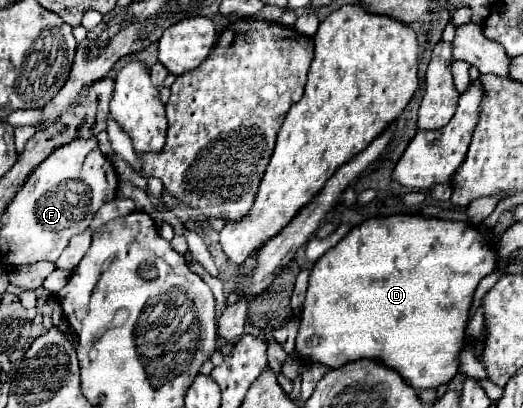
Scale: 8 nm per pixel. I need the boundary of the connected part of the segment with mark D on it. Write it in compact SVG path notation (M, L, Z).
M392 214L382 218L368 218L360 226L354 226L334 248L330 248L312 268L310 280L308 280L308 292L304 300L304 308L300 314L300 330L296 338L296 350L304 360L320 362L328 368L338 368L346 362L360 360L360 358L372 358L382 360L382 364L390 364L398 374L402 374L416 390L424 388L438 388L444 382L450 382L458 372L458 354L464 346L464 330L468 322L468 310L472 304L472 296L476 286L484 276L488 276L496 268L496 256L494 250L488 248L482 240L482 234L476 226L468 222L456 222L456 220L442 220L442 218L426 218L416 214Z

